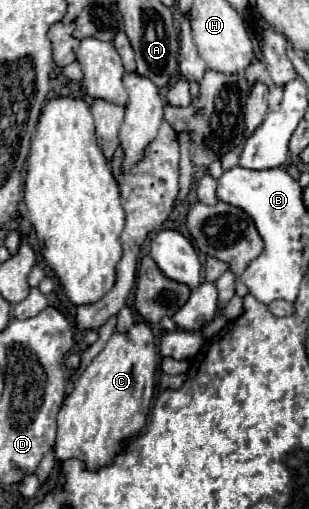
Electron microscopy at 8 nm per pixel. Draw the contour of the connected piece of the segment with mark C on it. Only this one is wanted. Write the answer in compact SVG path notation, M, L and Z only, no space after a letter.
M137 321L127 333L113 333L105 349L75 383L73 393L63 401L57 415L57 459L65 461L77 457L87 463L87 469L109 465L121 451L119 441L133 439L145 427L155 393L157 369L158 352L149 323Z

